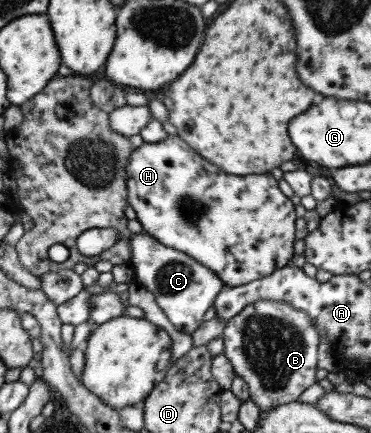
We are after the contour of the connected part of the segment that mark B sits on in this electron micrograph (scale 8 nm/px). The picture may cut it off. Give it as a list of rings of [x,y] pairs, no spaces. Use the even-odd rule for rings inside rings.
[[[272,299],[254,301],[253,304],[249,304],[237,315],[225,322],[221,336],[222,354],[231,364],[234,376],[239,376],[245,382],[250,400],[260,411],[267,411],[281,404],[291,403],[307,387],[317,384],[315,371],[318,369],[316,357],[319,335],[305,312],[291,308],[284,301],[273,301]]]

